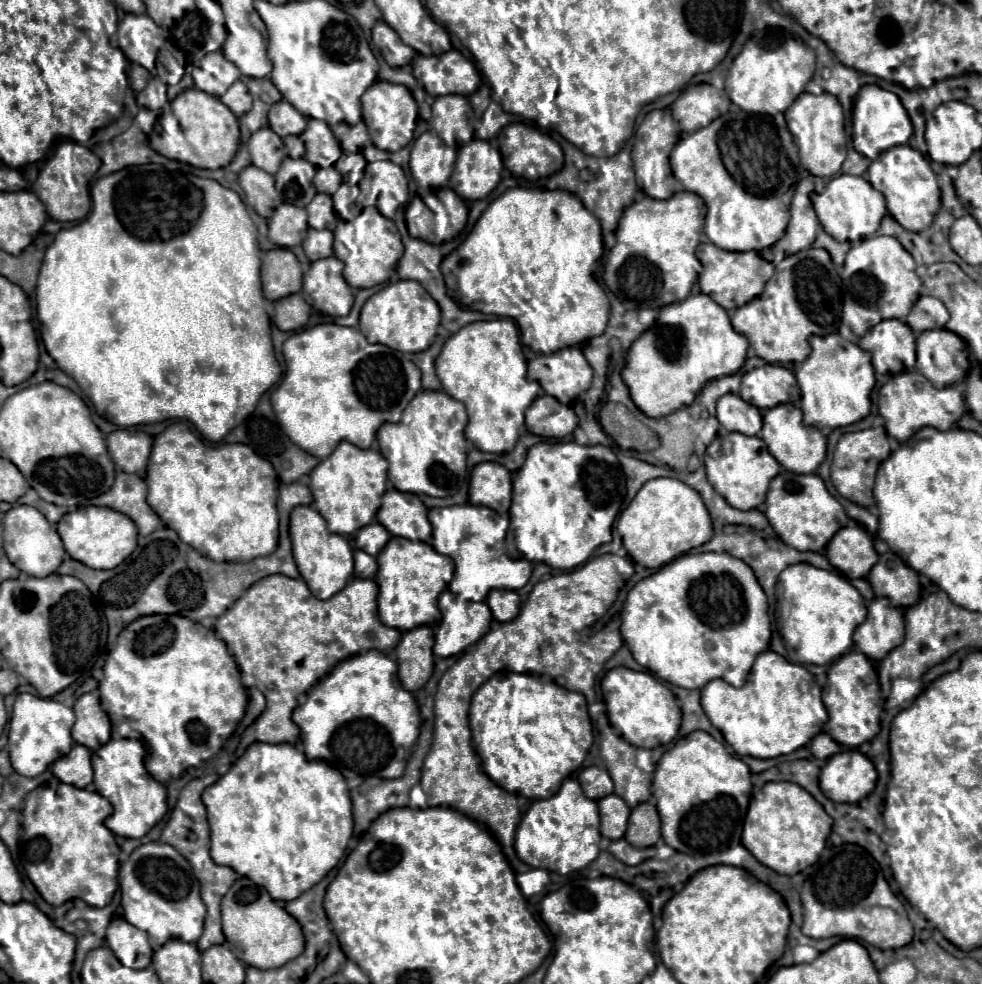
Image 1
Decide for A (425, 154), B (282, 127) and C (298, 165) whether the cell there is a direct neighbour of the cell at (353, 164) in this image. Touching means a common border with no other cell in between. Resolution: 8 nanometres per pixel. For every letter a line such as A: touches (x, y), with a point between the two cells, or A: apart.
A: apart
B: apart
C: apart

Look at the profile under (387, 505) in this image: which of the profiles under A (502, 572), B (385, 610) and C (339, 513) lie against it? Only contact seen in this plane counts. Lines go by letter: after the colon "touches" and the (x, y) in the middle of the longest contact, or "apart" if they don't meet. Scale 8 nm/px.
A: touches (430, 525)
B: touches (411, 540)
C: touches (379, 505)

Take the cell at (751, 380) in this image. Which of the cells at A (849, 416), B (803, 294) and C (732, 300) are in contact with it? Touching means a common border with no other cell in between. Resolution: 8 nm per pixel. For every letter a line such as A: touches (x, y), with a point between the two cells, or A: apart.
A: touches (798, 385)
B: touches (775, 363)
C: apart

